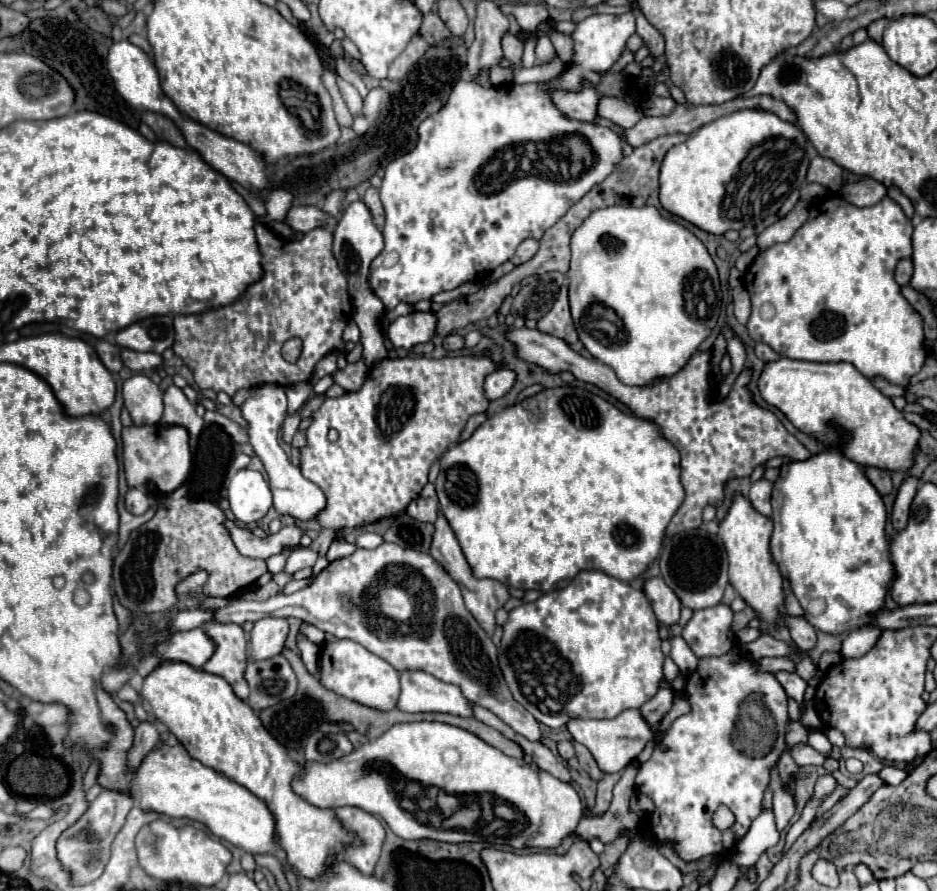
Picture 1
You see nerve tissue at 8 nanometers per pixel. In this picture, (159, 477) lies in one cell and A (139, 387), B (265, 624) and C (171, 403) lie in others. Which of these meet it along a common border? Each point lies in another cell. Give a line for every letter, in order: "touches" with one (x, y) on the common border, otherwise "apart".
A: touches (147, 425)
B: apart
C: touches (186, 431)

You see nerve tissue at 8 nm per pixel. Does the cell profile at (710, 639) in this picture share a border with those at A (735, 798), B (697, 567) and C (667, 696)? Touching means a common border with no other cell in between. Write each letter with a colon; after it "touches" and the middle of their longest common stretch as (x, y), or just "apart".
A: touches (718, 655)
B: touches (707, 607)
C: apart

